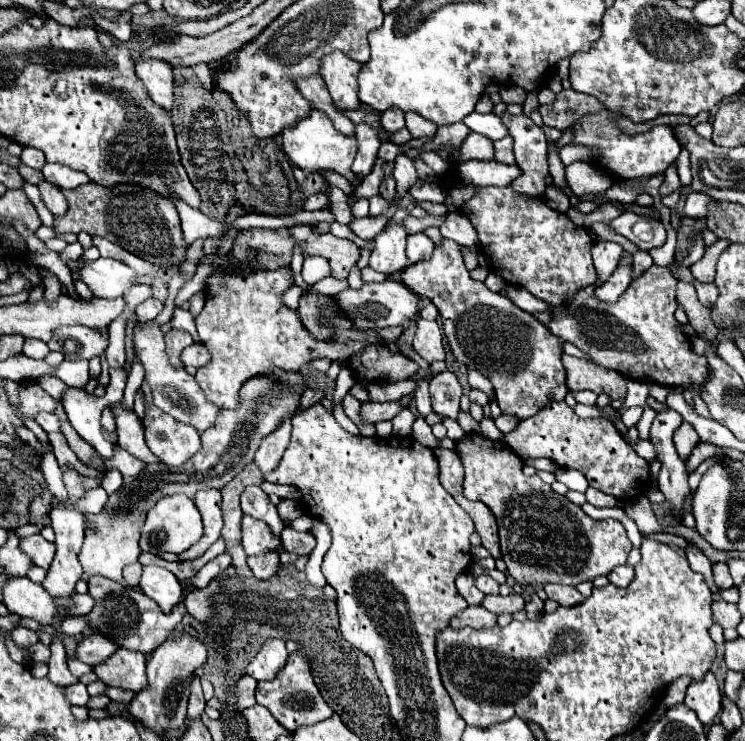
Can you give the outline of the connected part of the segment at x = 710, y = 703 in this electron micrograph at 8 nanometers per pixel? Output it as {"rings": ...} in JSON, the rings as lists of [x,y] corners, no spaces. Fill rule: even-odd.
{"rings":[[[707,672],[701,682],[689,684],[685,706],[691,708],[703,724],[715,722],[721,712],[721,686],[713,672]]]}

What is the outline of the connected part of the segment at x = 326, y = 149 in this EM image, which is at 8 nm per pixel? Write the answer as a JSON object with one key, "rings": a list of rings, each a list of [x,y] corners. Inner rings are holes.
{"rings":[[[313,110],[309,118],[303,118],[301,122],[297,122],[297,126],[285,130],[285,134],[281,134],[283,138],[283,150],[289,158],[289,162],[297,168],[301,168],[303,172],[337,172],[341,176],[345,176],[349,182],[355,182],[355,174],[351,172],[351,164],[357,152],[357,140],[343,136],[341,132],[333,130],[331,120],[321,114],[319,110]]]}

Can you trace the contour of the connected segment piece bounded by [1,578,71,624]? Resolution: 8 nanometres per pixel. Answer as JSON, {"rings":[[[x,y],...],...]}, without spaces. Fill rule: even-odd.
{"rings":[[[9,578],[3,584],[3,604],[9,612],[19,614],[23,618],[33,618],[41,624],[53,622],[53,614],[59,610],[61,614],[69,614],[71,600],[53,602],[41,584],[33,584],[29,578]]]}

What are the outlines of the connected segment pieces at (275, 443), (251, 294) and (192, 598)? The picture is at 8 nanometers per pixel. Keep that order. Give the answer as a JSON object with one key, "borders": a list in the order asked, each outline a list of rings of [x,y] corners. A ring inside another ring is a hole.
{"borders":[[[[285,422],[281,430],[275,430],[273,434],[269,434],[269,438],[265,438],[265,442],[261,442],[255,454],[255,464],[259,466],[263,476],[271,474],[279,466],[281,456],[289,444],[289,436],[291,436],[291,422]]],[[[279,268],[273,272],[267,270],[245,278],[207,278],[207,302],[197,316],[197,332],[213,358],[207,366],[197,370],[195,380],[209,402],[217,404],[219,408],[237,406],[239,388],[243,382],[253,374],[269,374],[273,366],[285,370],[301,370],[305,362],[315,358],[349,360],[353,354],[361,354],[361,350],[365,350],[363,340],[323,342],[311,338],[303,328],[299,314],[279,302],[281,294],[291,284],[291,268]]],[[[217,578],[207,588],[199,590],[199,592],[191,592],[185,598],[185,606],[187,606],[189,614],[195,616],[197,620],[209,620],[213,616],[213,612],[211,612],[209,606],[211,606],[211,596],[217,592]]]]}

